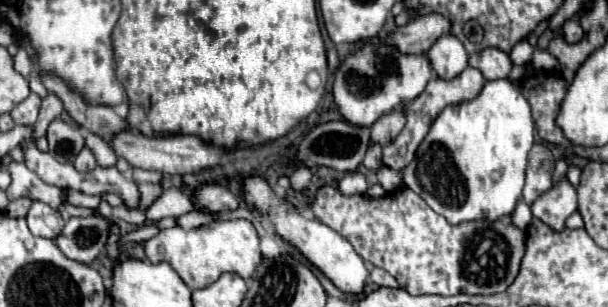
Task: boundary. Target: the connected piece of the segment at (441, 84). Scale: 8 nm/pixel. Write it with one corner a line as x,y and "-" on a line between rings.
466,67
458,77
454,79
440,79
440,77
434,77
432,81
428,81
424,93
420,93
420,97
416,97
416,101
410,101
404,109
406,109
406,127
400,131
400,135
382,147
382,163
394,171
402,171
412,159
414,159
414,153
418,149
418,145
422,143
422,139
426,137
432,121
438,117
438,113
446,107
446,105
452,105
452,103
460,103
460,101
466,101
466,99
474,99
480,89
484,85
484,77
478,69
474,67

